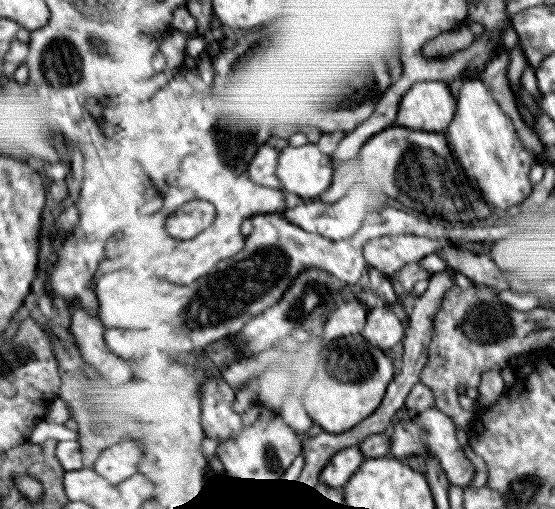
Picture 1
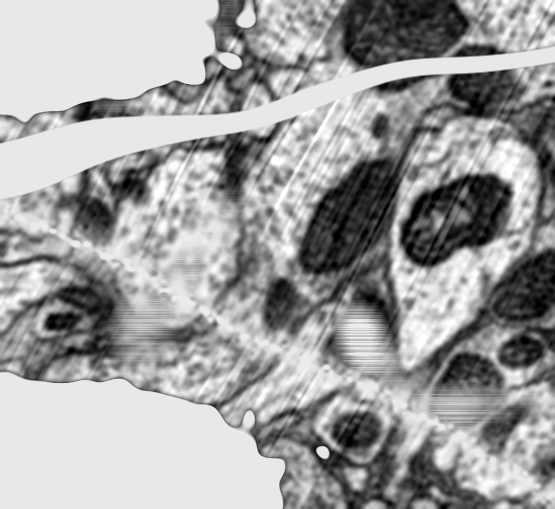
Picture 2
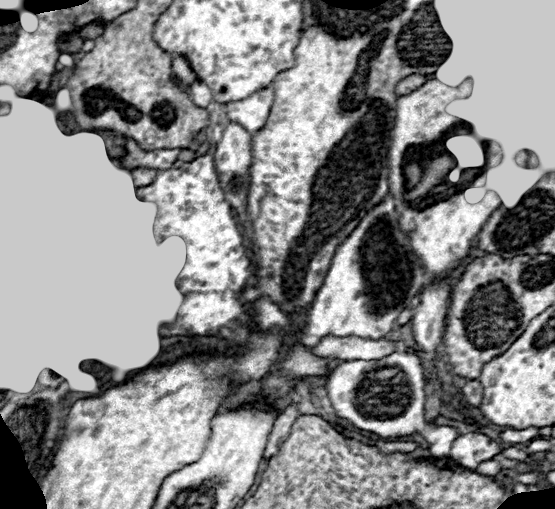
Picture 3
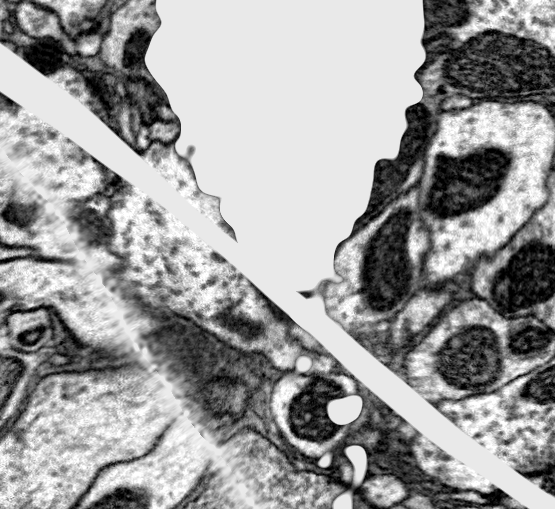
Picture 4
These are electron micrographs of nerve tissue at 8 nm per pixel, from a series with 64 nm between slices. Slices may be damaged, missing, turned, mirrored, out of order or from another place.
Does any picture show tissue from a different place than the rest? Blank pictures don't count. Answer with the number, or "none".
1

